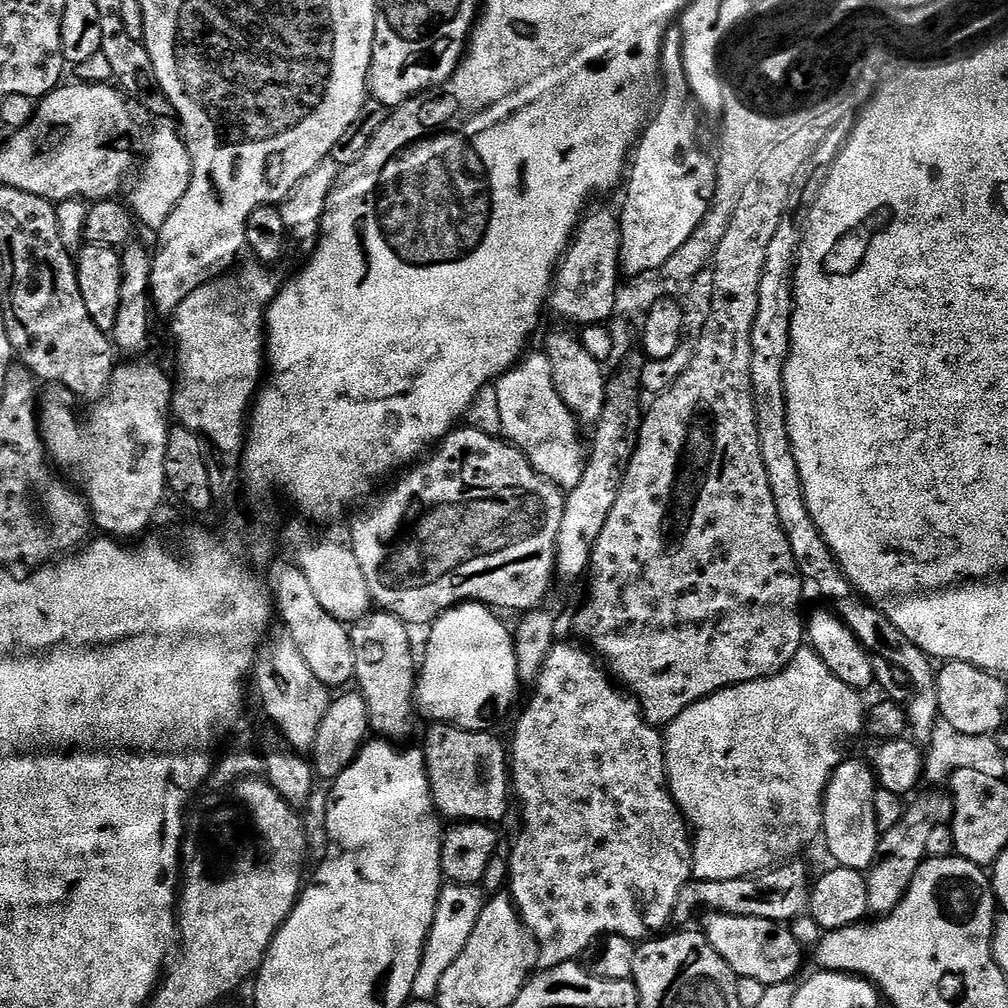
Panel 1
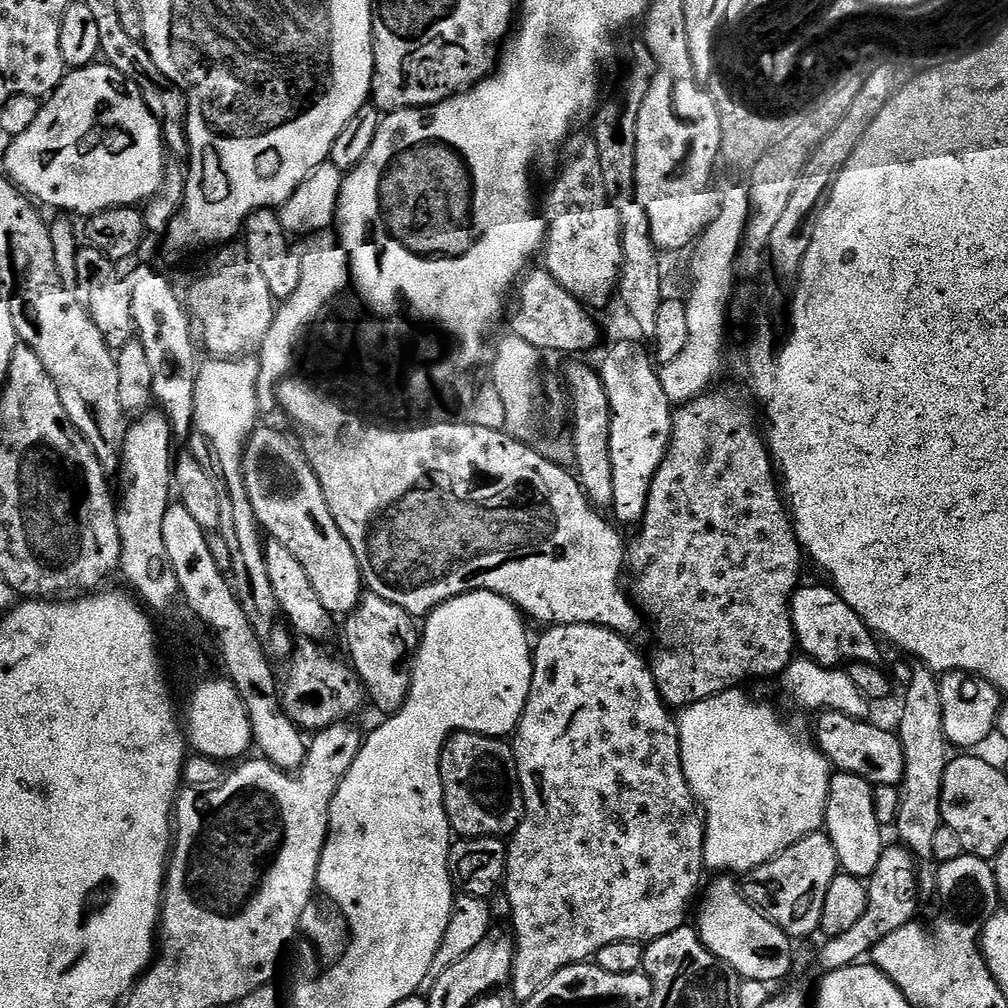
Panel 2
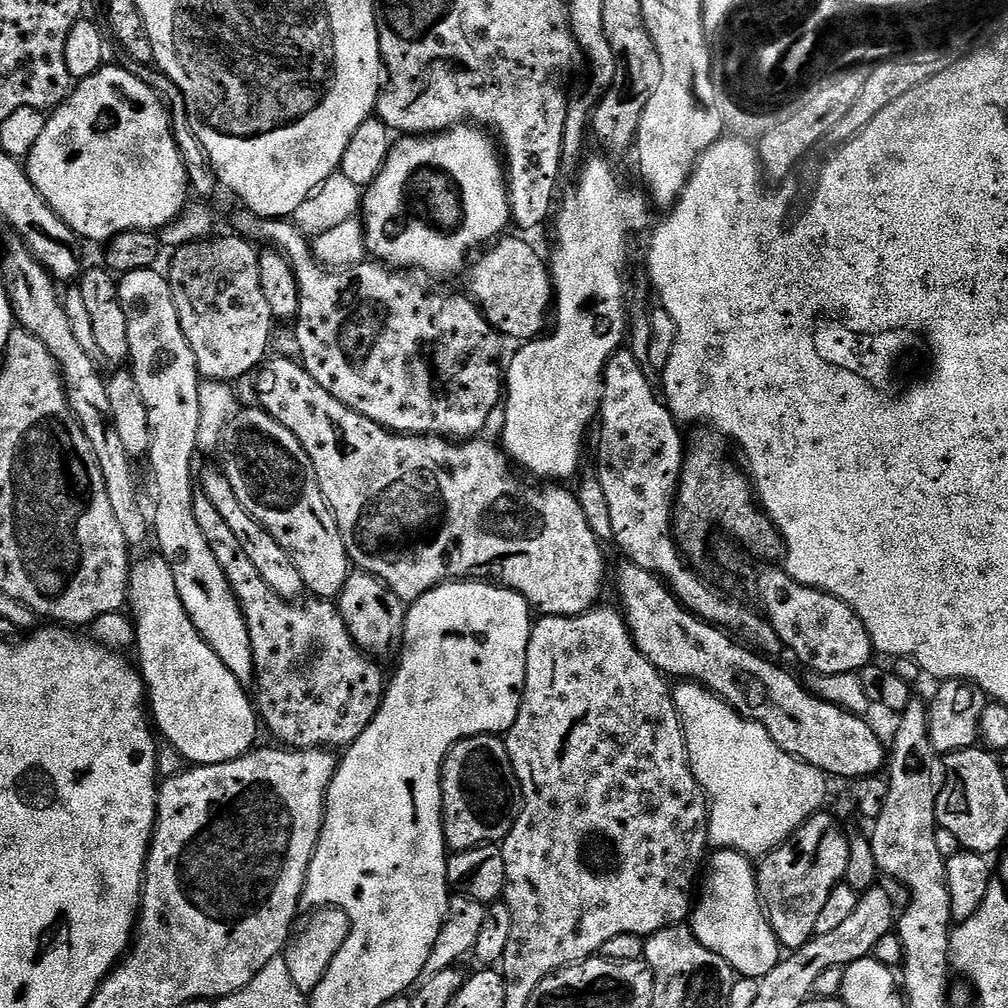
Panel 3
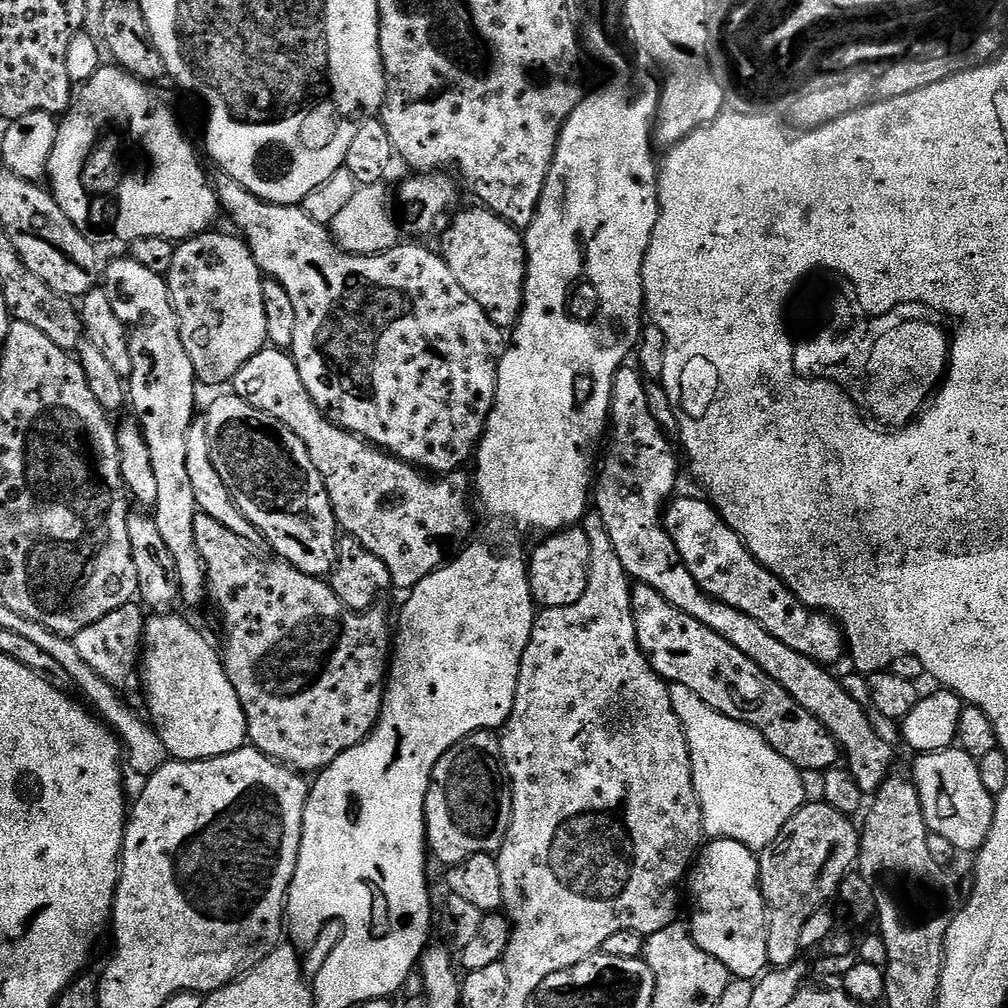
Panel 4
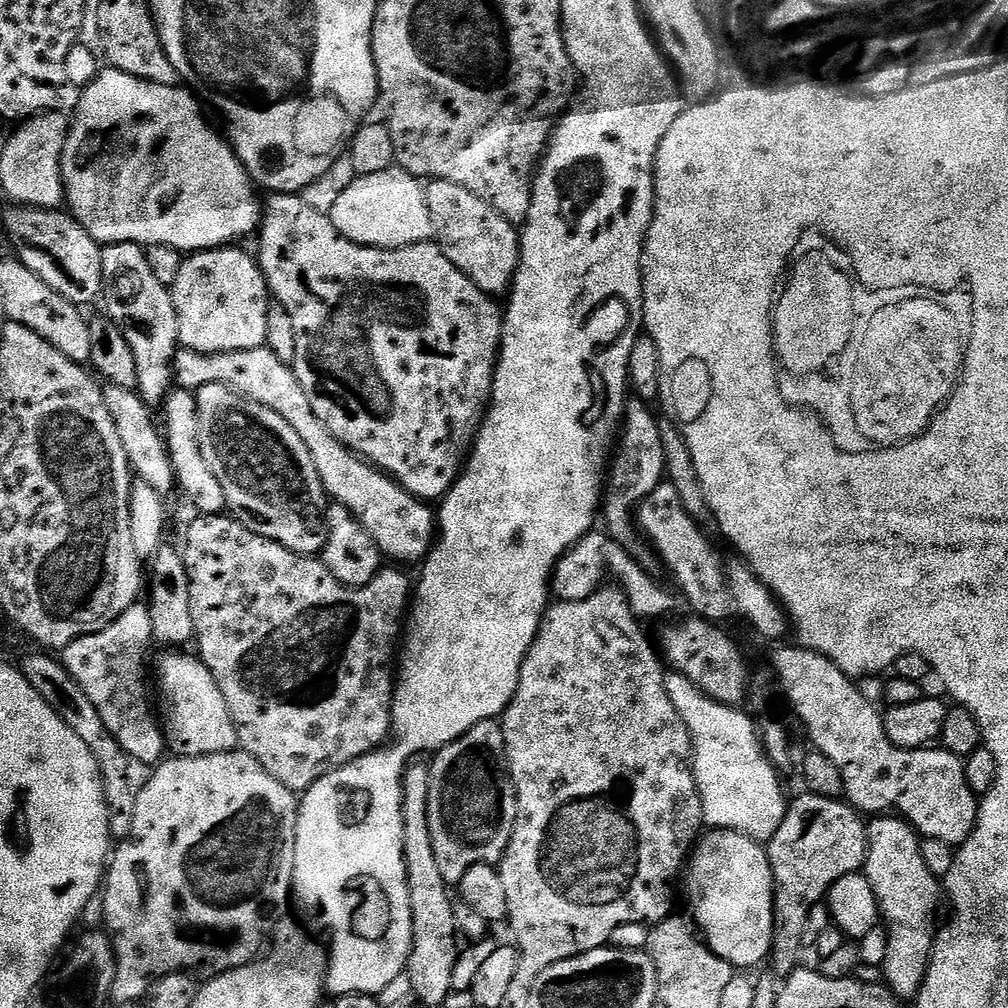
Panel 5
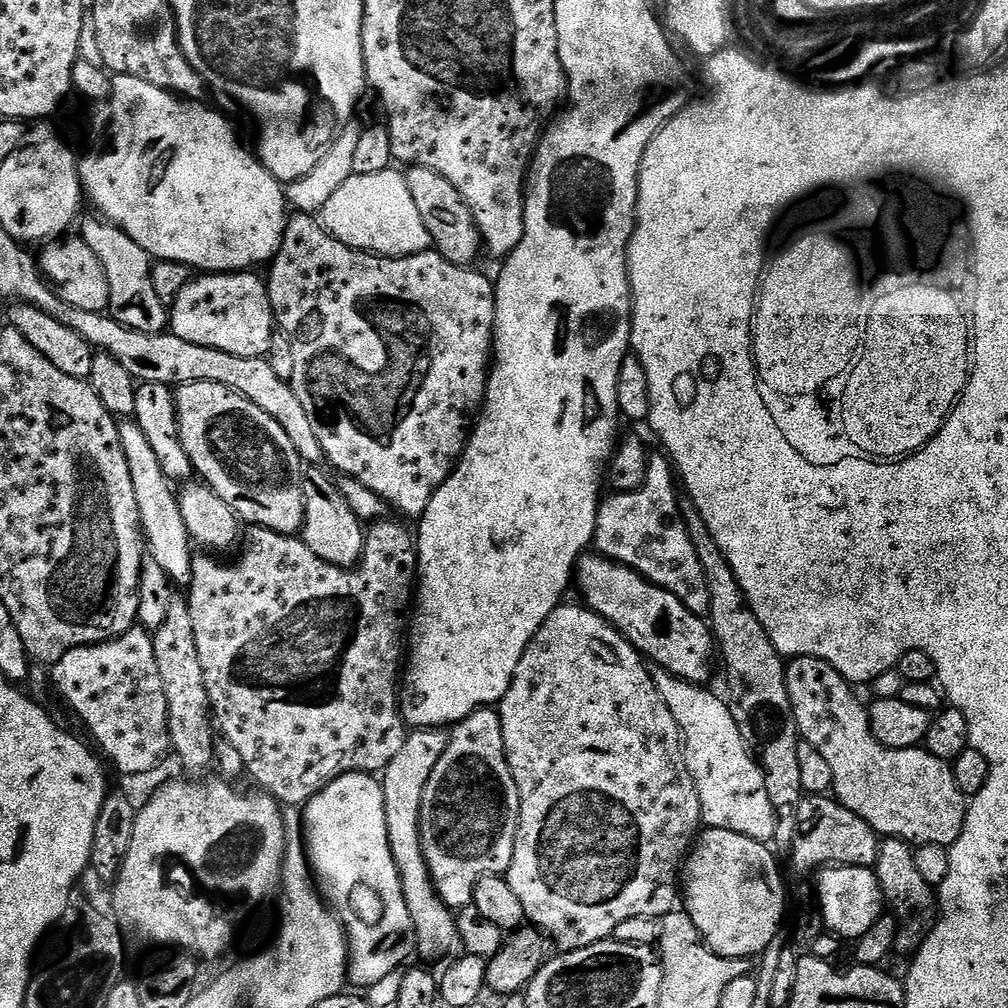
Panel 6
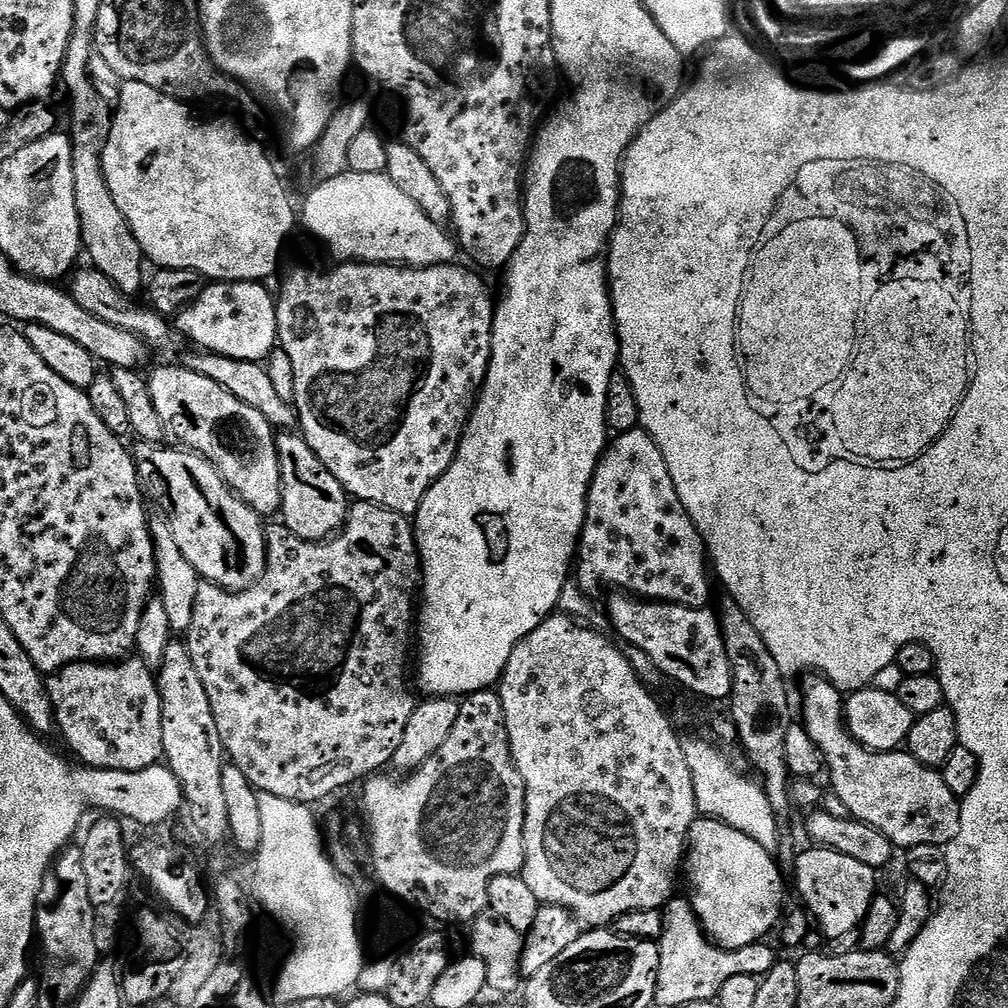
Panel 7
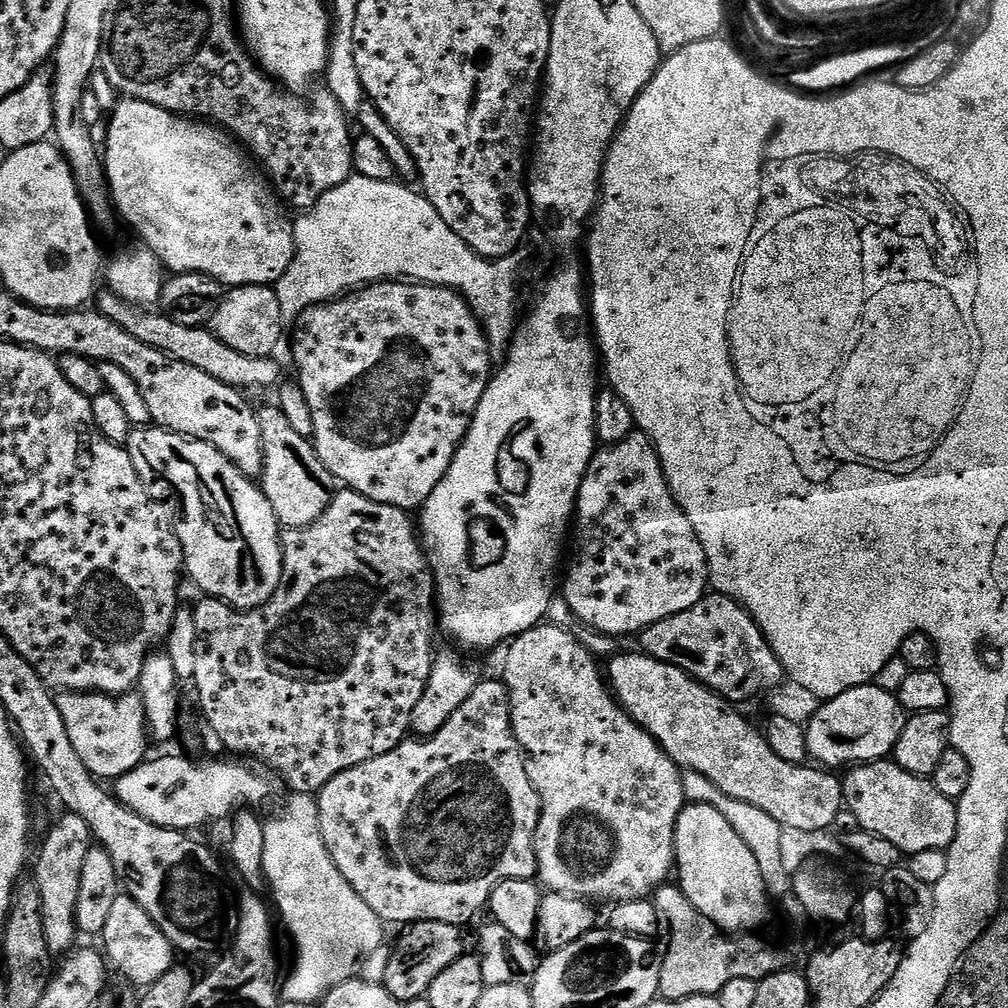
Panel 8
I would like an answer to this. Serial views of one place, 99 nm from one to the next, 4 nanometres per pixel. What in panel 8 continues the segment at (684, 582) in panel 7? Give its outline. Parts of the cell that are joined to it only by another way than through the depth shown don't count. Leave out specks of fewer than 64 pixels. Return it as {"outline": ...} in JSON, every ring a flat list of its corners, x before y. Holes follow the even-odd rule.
{"outline":[[634,430,622,442,601,447,592,457,588,473,584,475,584,481,580,487,580,493,576,496,574,528,575,531,576,528,580,531,580,544,573,546,572,561,568,564,568,573,565,576,563,573,562,595,569,604,570,610,576,615,576,619,587,627,617,638,628,636,631,632,639,634,654,622,662,622,662,618,670,618,674,614,682,614,682,610,690,610,709,591,706,550,702,550,702,542,698,542,698,534,694,534,694,526,690,526,690,518,686,518,686,514,678,506,668,485,666,474,662,470,662,462,656,453,656,446,645,432]]}

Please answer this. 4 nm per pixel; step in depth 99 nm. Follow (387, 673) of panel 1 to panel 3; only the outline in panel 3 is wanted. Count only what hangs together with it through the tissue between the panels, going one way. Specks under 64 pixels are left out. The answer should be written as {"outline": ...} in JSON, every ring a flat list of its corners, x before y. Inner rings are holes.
{"outline":[[353,571,346,578,346,586,342,586,338,597,340,617,346,622,352,640,367,655,377,661,384,662,387,656,395,657,404,643,404,620,408,617,405,601,390,590,376,576,369,572]]}

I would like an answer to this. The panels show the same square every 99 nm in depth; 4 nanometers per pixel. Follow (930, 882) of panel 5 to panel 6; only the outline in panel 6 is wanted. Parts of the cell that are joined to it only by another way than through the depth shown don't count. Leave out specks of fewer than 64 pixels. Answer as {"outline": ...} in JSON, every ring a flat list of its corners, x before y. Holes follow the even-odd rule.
{"outline":[[888,838,881,843,874,871,880,880,880,888,884,891,885,901,890,905,896,917,898,931,895,951,914,954,924,943,934,920,932,907,937,907,938,900,934,895,933,885,928,884,926,878,922,878,918,865,914,862,913,845,899,838]]}

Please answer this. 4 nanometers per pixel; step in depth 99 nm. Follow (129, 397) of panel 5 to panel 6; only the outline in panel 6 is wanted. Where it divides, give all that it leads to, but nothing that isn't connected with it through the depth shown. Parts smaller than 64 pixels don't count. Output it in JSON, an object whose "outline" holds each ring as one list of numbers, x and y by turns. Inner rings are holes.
{"outline":[[134,420,121,421,119,441,122,442,123,454,129,467,134,496,137,499,141,531,148,545,149,553,158,562,158,566,171,578,173,585,186,588,192,581,192,558,194,546,186,524,182,519,179,497,173,483,165,476,162,466,151,449,150,442,142,428]]}

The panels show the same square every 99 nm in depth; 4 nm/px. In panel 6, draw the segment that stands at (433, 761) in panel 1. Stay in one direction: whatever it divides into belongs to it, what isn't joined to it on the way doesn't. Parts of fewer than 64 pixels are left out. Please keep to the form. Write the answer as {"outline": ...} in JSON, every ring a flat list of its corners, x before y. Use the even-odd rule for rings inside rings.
{"outline":[[495,707,479,708,451,729,446,754,442,754,438,766,434,766,434,774,430,774,430,782,426,782,426,794,422,794,422,850,426,854,436,892,448,908,459,910,469,907,483,876,507,873,510,858,514,858,519,821,518,786,506,758,500,713]]}

